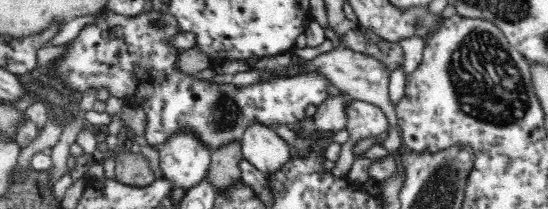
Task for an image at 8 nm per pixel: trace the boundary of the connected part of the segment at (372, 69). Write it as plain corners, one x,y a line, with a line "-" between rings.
338,47
327,53
321,53
304,64
298,65
297,72
291,73
291,76
307,75
308,73
320,73
328,84
332,84
344,94
348,94
351,98
364,101
381,108
386,119
389,120
390,130
388,134
380,140
380,144
390,153
398,154
403,149
401,140
401,128
396,118
396,109
390,103
390,94
388,93
389,76
388,71
384,69
384,65
374,57
362,53
356,53
352,50

